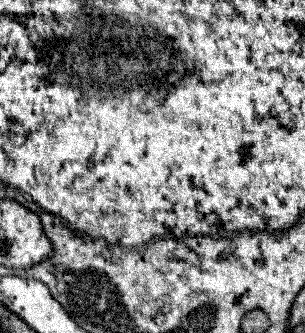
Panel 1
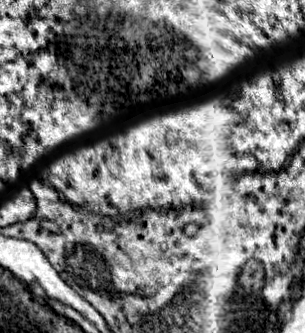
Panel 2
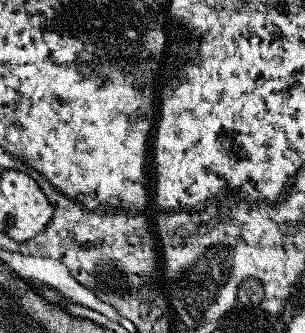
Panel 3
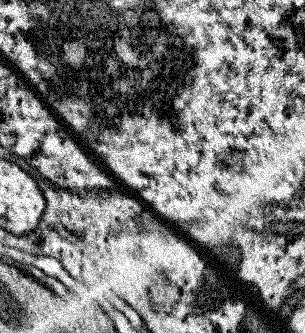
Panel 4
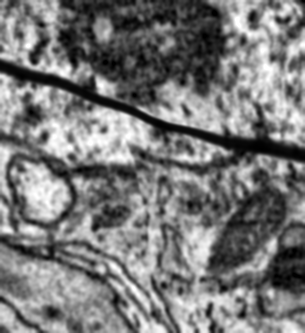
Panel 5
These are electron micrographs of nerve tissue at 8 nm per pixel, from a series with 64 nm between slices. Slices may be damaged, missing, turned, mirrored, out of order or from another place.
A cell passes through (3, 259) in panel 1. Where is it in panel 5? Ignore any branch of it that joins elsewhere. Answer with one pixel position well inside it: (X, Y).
(46, 199)

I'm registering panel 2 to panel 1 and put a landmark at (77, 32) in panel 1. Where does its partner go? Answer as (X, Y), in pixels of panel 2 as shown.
(85, 37)

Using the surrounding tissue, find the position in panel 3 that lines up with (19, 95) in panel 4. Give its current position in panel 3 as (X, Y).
(28, 105)

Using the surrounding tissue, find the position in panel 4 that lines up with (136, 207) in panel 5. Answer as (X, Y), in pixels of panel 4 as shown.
(103, 219)

